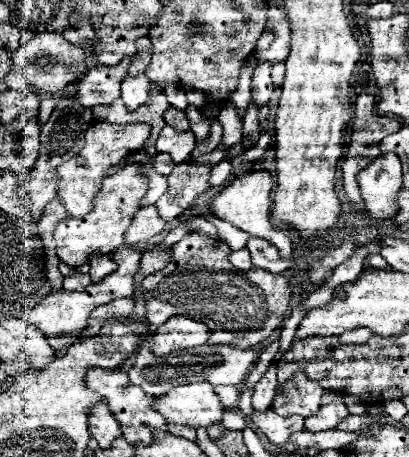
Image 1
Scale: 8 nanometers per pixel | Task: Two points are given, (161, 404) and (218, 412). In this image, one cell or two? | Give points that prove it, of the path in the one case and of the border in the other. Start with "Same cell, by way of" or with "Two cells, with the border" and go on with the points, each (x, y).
Same cell, by way of (171, 403), (186, 412)

